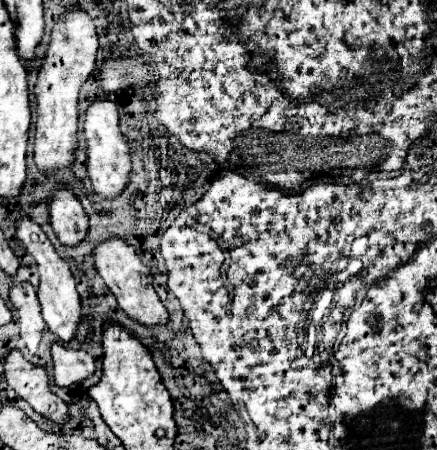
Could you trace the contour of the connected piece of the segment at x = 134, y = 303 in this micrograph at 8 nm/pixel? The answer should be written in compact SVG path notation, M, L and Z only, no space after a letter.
M108 236L106 240L94 244L92 260L98 270L98 274L104 278L106 286L112 290L112 294L118 300L118 306L132 316L134 320L142 324L164 324L168 322L168 312L164 304L160 302L154 286L152 286L152 274L150 268L140 260L136 250L120 236Z

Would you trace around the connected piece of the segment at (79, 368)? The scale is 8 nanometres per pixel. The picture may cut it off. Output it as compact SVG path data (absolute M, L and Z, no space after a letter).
M54 342L50 352L54 362L54 382L58 386L70 386L94 372L94 358L84 350L64 348L62 344Z

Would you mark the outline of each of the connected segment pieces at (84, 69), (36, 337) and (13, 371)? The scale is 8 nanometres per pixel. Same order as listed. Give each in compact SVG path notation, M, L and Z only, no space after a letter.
M82 8L68 10L62 20L56 20L46 56L38 70L38 82L34 86L36 96L36 142L34 160L42 172L66 168L74 162L76 132L78 132L78 92L94 70L98 50L98 34L92 18Z
M20 282L10 288L10 302L16 308L18 324L20 324L20 336L24 344L28 346L30 354L36 354L36 348L42 338L42 330L46 328L46 322L40 314L40 304L36 298L36 290L30 282Z
M20 350L8 352L4 360L4 376L10 388L44 418L52 422L64 422L68 418L66 402L50 392L46 370L28 362Z

